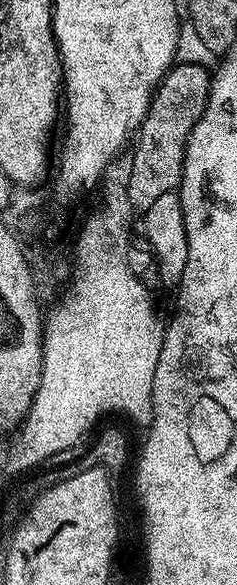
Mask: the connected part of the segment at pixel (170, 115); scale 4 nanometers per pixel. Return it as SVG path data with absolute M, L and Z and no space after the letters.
M178 61L159 83L142 126L136 132L135 147L132 147L132 177L128 177L128 197L135 212L144 213L148 205L153 205L161 195L175 190L181 183L186 142L208 105L211 78L211 72L206 72L200 64Z

